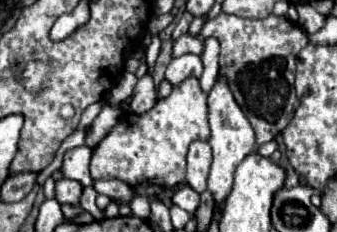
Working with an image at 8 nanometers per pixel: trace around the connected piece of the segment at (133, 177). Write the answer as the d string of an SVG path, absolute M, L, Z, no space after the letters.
M195 77L177 85L169 97L155 103L145 115L123 113L113 131L93 149L91 177L121 179L129 185L153 181L175 187L185 179L187 147L195 139L209 139L207 125L207 93L201 91Z

